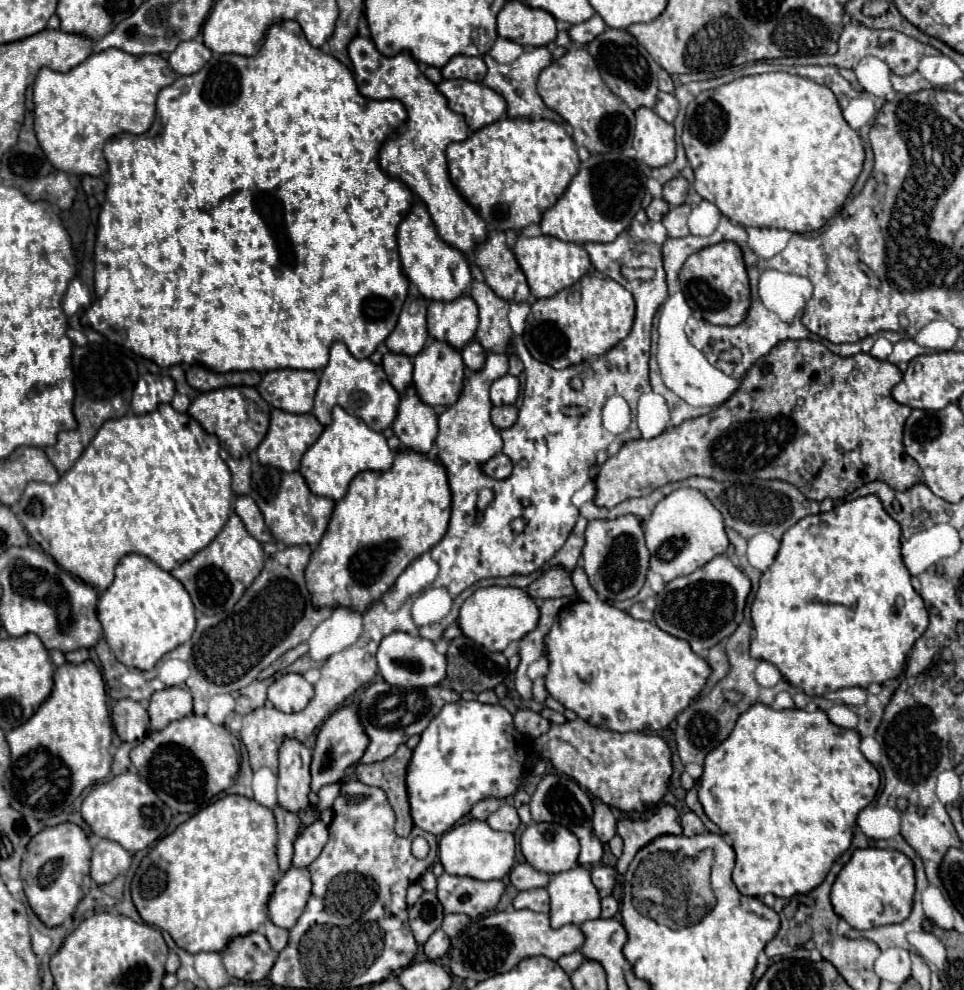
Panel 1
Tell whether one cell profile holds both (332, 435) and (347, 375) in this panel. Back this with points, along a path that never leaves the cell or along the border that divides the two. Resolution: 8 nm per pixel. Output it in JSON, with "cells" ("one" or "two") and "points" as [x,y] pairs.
{"cells":"two","points":[[324,426],[328,426],[331,423],[332,409],[336,405],[340,405],[344,411],[360,417],[370,429],[386,433]]}

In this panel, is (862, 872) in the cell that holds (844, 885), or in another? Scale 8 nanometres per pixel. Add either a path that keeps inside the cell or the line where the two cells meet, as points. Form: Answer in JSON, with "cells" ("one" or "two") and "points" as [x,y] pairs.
{"cells":"one","points":[[852,881]]}

